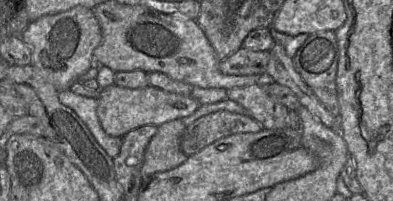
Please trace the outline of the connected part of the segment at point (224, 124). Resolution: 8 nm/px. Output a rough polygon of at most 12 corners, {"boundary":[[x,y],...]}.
{"boundary":[[214,112],[187,126],[188,157],[218,139],[257,133],[248,115]]}

